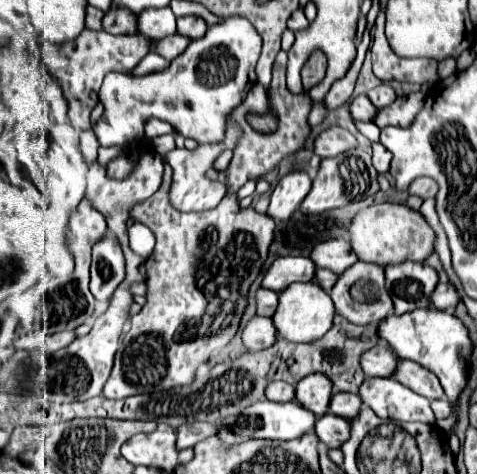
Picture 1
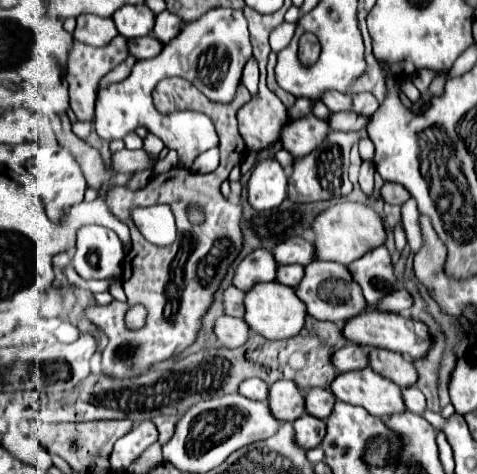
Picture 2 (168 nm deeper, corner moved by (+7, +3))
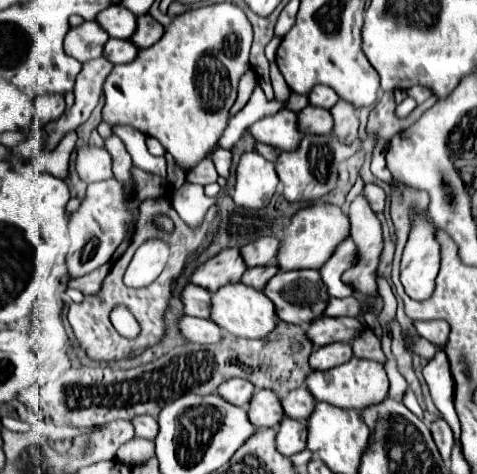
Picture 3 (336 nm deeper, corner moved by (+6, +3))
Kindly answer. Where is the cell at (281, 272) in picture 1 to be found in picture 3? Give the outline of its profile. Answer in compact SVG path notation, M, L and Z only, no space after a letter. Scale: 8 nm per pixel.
M226 248L218 252L214 258L208 258L206 262L198 264L190 276L188 282L202 286L210 292L216 292L222 284L240 282L240 276L244 274L246 264L242 262L238 248Z

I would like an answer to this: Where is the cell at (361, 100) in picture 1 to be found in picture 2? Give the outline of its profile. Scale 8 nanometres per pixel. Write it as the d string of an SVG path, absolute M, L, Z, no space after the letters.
M329 90L321 96L323 104L331 110L331 112L343 112L343 110L351 110L353 106L353 98L349 94L337 92L337 90Z

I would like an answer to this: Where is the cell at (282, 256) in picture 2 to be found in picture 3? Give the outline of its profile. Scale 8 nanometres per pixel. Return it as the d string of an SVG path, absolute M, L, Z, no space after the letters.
M256 238L254 242L240 246L240 252L242 260L246 260L246 266L270 264L278 252L278 238Z

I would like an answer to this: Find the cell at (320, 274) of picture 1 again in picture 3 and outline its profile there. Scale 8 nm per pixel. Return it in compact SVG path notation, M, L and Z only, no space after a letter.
M264 264L264 266L256 266L256 268L248 268L246 276L242 276L242 284L250 286L250 288L258 288L262 290L262 284L266 284L278 270L278 266L274 264Z

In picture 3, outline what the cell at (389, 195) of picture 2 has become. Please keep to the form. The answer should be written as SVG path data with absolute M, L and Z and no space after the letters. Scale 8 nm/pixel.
M366 184L366 186L364 186L364 190L362 190L362 194L366 196L366 200L368 200L370 208L372 208L376 214L384 210L386 194L384 194L384 190L382 190L380 186L376 186L376 184Z

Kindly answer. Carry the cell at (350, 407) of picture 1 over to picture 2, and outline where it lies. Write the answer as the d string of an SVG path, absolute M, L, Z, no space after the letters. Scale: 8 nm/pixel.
M313 388L313 390L305 396L307 414L317 416L317 418L321 418L321 420L327 420L329 412L333 412L333 404L335 404L333 392L323 390L323 388Z

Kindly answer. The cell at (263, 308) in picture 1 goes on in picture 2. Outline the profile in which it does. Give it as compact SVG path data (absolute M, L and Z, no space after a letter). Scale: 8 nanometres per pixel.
M227 288L225 290L225 314L231 316L243 316L245 314L245 292L239 288Z

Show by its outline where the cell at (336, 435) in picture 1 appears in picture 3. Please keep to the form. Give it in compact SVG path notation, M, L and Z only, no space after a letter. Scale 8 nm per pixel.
M284 418L280 422L278 434L276 434L276 448L278 452L282 452L284 456L292 456L300 450L306 448L306 424L298 422L298 420L290 420Z

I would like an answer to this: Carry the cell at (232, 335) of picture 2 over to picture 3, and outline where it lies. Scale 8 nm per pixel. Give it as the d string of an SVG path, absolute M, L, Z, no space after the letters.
M184 316L178 320L178 330L188 342L196 342L196 344L218 342L220 336L224 334L224 330L218 328L216 324L210 324L210 320L190 318L190 316Z

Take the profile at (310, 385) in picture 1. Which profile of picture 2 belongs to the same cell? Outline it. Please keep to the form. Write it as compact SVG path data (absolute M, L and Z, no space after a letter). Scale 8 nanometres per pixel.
M279 380L269 388L269 406L275 418L293 422L305 414L305 396L293 380Z

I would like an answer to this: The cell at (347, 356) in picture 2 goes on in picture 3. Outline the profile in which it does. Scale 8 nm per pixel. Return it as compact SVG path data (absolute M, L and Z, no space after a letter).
M334 342L334 344L326 344L326 346L320 346L318 350L314 350L310 354L308 362L310 362L312 370L328 370L328 368L348 362L350 358L352 358L350 344Z

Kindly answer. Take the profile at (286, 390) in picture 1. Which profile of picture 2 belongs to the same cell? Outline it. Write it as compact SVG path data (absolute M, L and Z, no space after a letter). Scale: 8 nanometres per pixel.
M251 378L251 380L245 380L241 386L239 386L239 394L251 398L251 400L267 400L269 398L269 386L263 382L263 380L257 380L257 378Z

